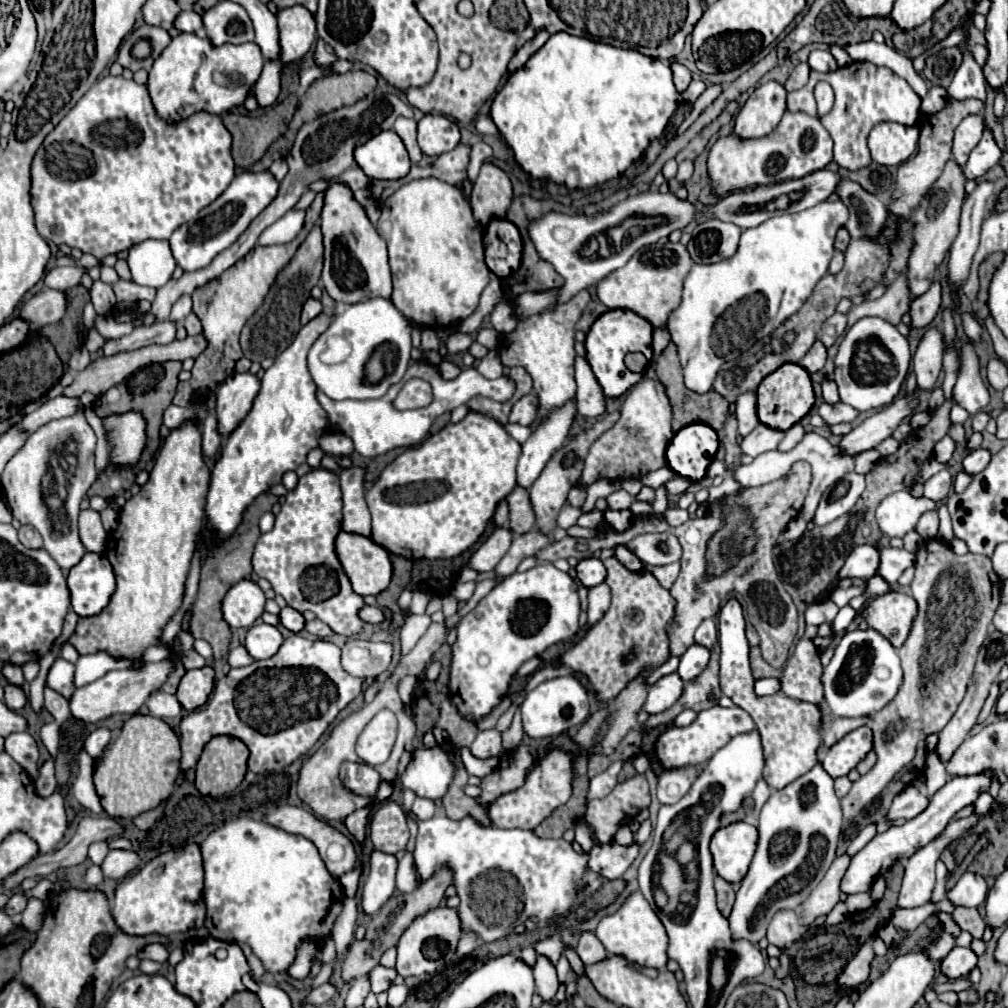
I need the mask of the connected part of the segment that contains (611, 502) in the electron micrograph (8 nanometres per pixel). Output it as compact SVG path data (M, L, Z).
M618 490L618 492L610 494L606 500L608 500L608 508L612 508L612 510L626 510L626 508L630 508L634 496L630 496L626 490Z

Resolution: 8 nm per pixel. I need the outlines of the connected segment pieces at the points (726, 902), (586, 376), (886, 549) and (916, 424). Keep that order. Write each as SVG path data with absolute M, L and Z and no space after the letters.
M716 876L716 880L714 880L714 884L716 884L718 910L722 912L724 918L728 918L730 912L732 912L732 906L734 906L734 896L736 896L734 890L732 890L732 884L728 884L726 880L722 880L722 878L718 878L718 876Z
M576 356L574 368L576 368L576 376L574 378L576 378L576 386L578 386L578 390L576 390L578 414L588 416L588 418L604 414L606 398L602 398L602 388L598 386L598 380L594 378L586 358Z
M880 542L874 544L880 552L880 564L878 564L878 570L876 570L876 576L884 578L888 584L894 584L898 578L900 578L900 572L902 568L906 570L908 566L914 564L916 556L910 554L908 550L902 550L902 548L890 548L890 546L882 546Z
M924 410L924 412L914 412L908 422L910 422L910 426L912 426L914 430L918 430L918 428L926 426L930 420L932 420L932 410Z

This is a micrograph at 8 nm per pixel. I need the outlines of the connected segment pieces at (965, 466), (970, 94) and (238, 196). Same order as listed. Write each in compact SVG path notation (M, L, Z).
M978 448L974 452L970 452L964 462L962 462L962 470L968 474L968 476L974 476L978 472L982 472L990 462L990 452L984 450L984 448Z
M964 50L964 62L958 68L958 74L954 74L952 84L948 86L948 94L956 100L976 98L980 102L986 102L986 80L982 78L982 68L976 64L972 54Z
M270 170L238 174L232 180L232 184L198 214L196 222L188 224L188 228L186 224L182 224L170 236L170 248L178 266L184 272L206 268L216 254L220 254L222 250L226 250L230 244L238 240L238 236L250 226L250 222L278 196L278 190L280 190L280 182L274 178Z

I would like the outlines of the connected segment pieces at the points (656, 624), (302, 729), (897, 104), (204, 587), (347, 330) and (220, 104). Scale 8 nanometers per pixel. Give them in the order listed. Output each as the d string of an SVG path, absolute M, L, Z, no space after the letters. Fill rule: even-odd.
M616 558L604 560L604 566L608 570L606 584L612 590L612 604L588 634L560 656L570 672L580 672L588 678L596 702L610 702L644 670L656 670L670 660L668 626L674 622L676 610L672 594L650 572L630 572Z
M290 636L280 646L278 654L268 660L256 660L242 668L232 668L222 680L216 684L216 692L212 694L208 706L200 710L192 710L180 720L180 746L182 746L182 760L180 760L180 776L176 786L180 786L186 778L186 772L196 768L196 762L202 754L204 744L218 736L234 736L240 738L248 750L248 770L254 774L266 772L280 772L300 756L304 756L328 730L328 726L336 720L338 712L346 708L358 694L362 694L362 680L350 676L342 668L342 650L326 640L308 640L302 636Z
M856 62L834 72L810 72L810 80L804 88L788 92L786 106L790 112L806 112L808 116L818 116L814 86L816 82L826 80L834 90L834 106L828 114L820 116L822 126L830 132L834 140L834 162L846 170L860 170L870 166L870 150L866 146L866 138L878 122L900 122L904 126L912 126L920 118L920 96L910 88L910 84L896 76L890 68L882 68L870 62Z
M266 492L260 494L246 510L242 524L238 526L238 530L234 532L234 536L230 540L226 540L222 546L218 546L212 552L212 558L208 558L202 566L200 572L200 590L198 590L198 598L192 604L192 618L190 618L190 634L194 638L204 638L212 644L216 658L222 658L228 652L228 644L230 644L230 628L226 626L222 612L220 612L220 604L222 598L226 594L226 590L230 590L236 582L240 582L242 578L248 578L252 574L252 564L250 564L250 556L254 550L256 540L260 538L260 530L258 530L258 520L262 514L270 512L272 506L278 502L278 496ZM202 618L204 618L204 632L202 632Z
M370 298L366 302L348 304L340 314L336 314L330 328L314 342L308 352L308 368L314 378L314 384L332 400L370 400L382 398L390 386L398 384L406 374L410 362L410 332L412 326L406 316L392 304L388 298ZM390 342L396 348L396 364L394 372L386 374L380 384L364 382L364 364L378 344ZM344 348L344 354L336 354L336 350Z
M180 34L172 38L170 46L162 52L162 58L154 62L148 74L148 90L158 116L168 120L182 120L202 110L210 114L222 114L238 104L244 104L248 90L260 78L262 66L264 56L254 42L214 48L210 46L208 38Z

